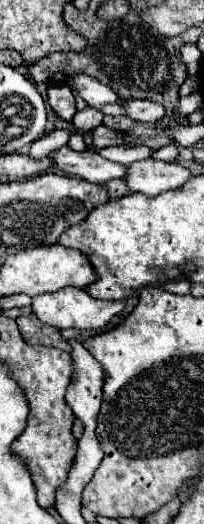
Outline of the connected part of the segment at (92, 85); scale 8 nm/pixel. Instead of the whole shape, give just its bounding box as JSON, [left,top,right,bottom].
[68,76,118,108]

